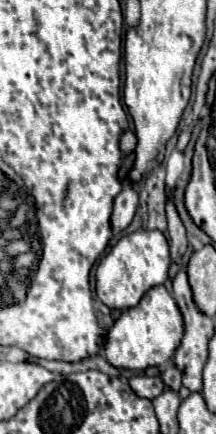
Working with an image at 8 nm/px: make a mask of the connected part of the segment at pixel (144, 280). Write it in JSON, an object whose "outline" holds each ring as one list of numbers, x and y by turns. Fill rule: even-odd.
{"outline":[[136,230,132,234,122,236,110,252,100,260,96,268,96,296,114,310,126,310,140,302,144,292,154,286,160,286,168,278,170,254,168,242,160,230]]}

